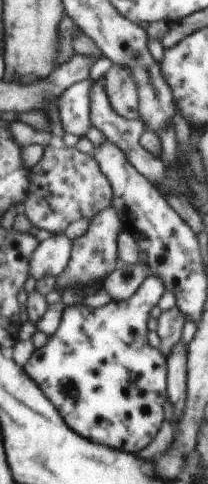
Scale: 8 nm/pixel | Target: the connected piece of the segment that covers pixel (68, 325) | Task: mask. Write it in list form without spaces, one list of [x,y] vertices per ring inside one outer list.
[[[153,274],[128,301],[111,301],[99,308],[82,303],[66,308],[58,333],[50,343],[37,349],[26,365],[30,377],[38,383],[72,429],[80,435],[114,449],[140,453],[158,437],[166,421],[166,401],[169,398],[169,359],[161,347],[150,343],[150,317],[168,289],[162,277]]]

